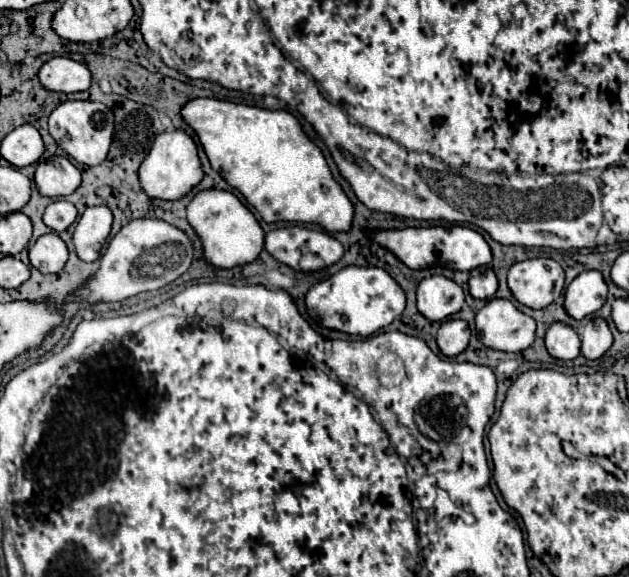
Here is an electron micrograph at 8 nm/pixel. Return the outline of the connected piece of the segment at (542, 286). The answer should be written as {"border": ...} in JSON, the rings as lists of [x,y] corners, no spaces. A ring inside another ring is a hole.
{"border":[[[527,259],[515,263],[509,269],[507,281],[519,303],[531,309],[543,309],[561,295],[565,285],[565,271],[553,259]]]}

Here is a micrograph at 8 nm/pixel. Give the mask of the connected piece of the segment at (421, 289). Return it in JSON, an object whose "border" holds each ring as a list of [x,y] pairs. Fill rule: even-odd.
{"border":[[[443,275],[425,277],[417,287],[417,309],[429,321],[445,321],[449,315],[457,313],[463,303],[463,289]]]}

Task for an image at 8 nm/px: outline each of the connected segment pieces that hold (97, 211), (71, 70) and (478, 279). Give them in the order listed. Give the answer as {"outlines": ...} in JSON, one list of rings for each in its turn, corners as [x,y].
{"outlines":[[[[95,205],[85,209],[73,233],[73,243],[79,259],[91,263],[101,257],[101,249],[111,233],[111,223],[113,215],[107,205]]],[[[53,57],[41,67],[39,81],[51,91],[77,93],[91,87],[91,71],[85,63],[69,57]]],[[[485,269],[469,279],[469,293],[475,299],[491,299],[495,291],[497,291],[497,277],[493,269]]]]}

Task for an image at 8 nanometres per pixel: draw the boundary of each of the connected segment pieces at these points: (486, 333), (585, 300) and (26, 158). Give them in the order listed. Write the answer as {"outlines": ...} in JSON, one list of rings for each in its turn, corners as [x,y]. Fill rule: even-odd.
{"outlines":[[[[491,299],[475,317],[477,337],[499,351],[525,351],[535,341],[533,317],[519,311],[509,299]]],[[[597,269],[583,271],[565,289],[565,309],[575,319],[583,319],[601,309],[605,299],[607,299],[607,283],[601,271]]],[[[29,123],[13,129],[1,143],[1,157],[5,157],[15,167],[27,167],[35,163],[43,151],[43,139],[39,131]]]]}

